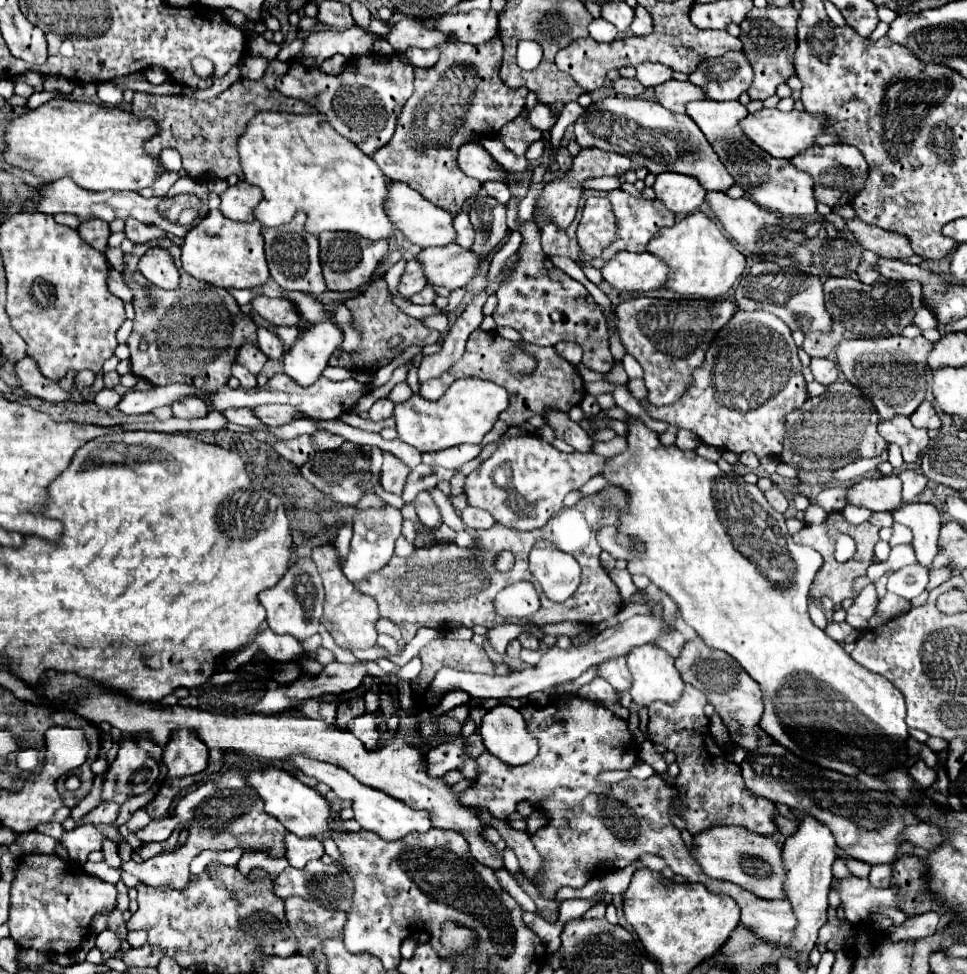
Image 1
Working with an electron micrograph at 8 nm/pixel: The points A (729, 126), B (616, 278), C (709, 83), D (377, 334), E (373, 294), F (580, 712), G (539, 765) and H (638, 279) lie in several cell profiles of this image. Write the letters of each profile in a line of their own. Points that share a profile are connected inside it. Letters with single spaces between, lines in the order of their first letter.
A
B H
C
D E
F G

